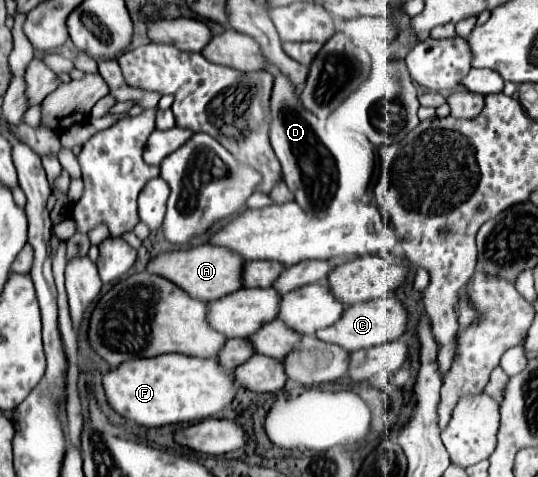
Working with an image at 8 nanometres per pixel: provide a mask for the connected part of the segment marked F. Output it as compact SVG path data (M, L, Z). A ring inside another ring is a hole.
M176 353L124 361L102 377L102 387L108 405L118 415L144 427L202 421L222 411L234 399L234 381L218 369L218 361Z

